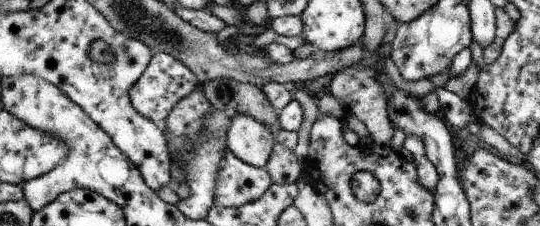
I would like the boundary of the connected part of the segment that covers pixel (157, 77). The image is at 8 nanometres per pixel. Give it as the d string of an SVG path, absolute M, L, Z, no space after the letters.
M154 52L141 78L130 88L130 101L140 115L160 125L167 120L175 105L196 91L200 85L197 77L181 61L167 53Z

